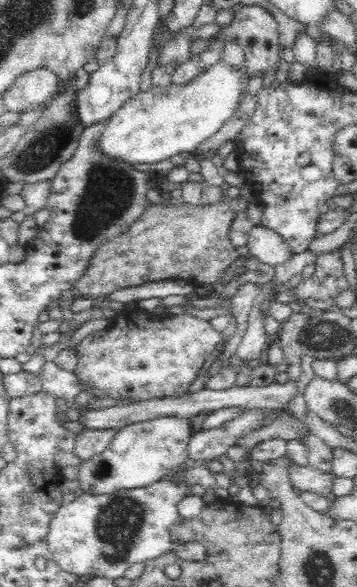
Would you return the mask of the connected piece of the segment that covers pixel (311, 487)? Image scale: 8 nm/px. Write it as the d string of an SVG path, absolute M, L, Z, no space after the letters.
M293 460L287 465L287 474L297 491L328 496L334 489L334 480L331 473L322 473L309 466L298 466Z

